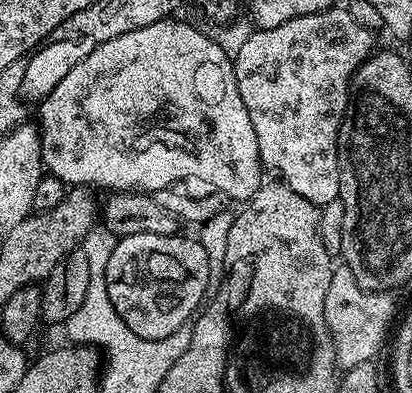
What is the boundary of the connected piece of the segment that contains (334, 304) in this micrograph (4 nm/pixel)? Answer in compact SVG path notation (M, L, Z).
M345 264L334 266L332 280L328 284L328 296L324 298L324 320L330 331L330 341L334 344L335 363L343 371L375 359L387 345L395 321L394 302L390 298L393 297L389 293L360 288L356 276L352 276Z

